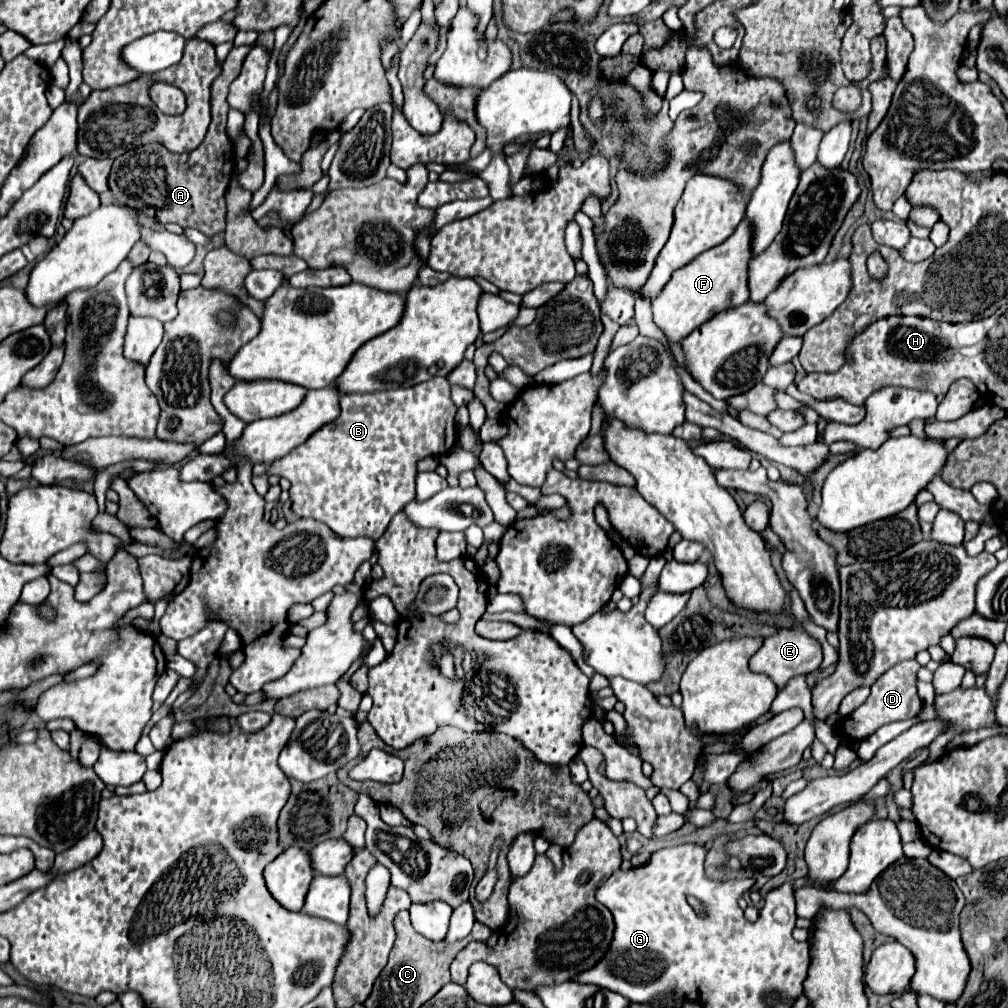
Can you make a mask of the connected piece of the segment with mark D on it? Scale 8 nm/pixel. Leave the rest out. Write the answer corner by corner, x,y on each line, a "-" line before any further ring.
906,660
906,662
900,662
900,664
892,666
888,672
884,672
874,682
868,700
860,708
856,708
850,716
842,718
834,726
836,734
840,734
842,738
848,738
852,742
862,742
872,732
876,732
876,728
880,728
884,724
914,718
922,710
922,700
918,698
918,692
916,692
916,672
918,672
918,668
920,668
920,664
916,660

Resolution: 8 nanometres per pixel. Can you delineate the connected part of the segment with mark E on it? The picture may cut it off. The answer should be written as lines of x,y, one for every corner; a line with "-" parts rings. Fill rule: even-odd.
782,628
776,634
768,636
762,644
762,648
750,658
750,668
754,672
768,674
774,682
778,682
778,688
782,690
784,684
806,672
814,672
822,664
822,646
816,638
812,638
806,630
792,630
792,628

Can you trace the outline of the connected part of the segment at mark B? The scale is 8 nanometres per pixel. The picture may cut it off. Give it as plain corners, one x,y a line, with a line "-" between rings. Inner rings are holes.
434,378
410,388
384,390
372,394
352,392
340,398
340,408
342,414
332,424
320,428
302,446
294,448
284,458
268,464
262,476
252,478
252,484
256,492
264,496
265,487
261,480
268,480
270,476
288,478
292,484
292,512
296,516
324,522
338,536
366,536
378,540
384,534
384,528
388,528
392,516
402,510
402,504
416,496
416,462
426,456
440,456
454,446
456,406
450,400
450,384
446,378

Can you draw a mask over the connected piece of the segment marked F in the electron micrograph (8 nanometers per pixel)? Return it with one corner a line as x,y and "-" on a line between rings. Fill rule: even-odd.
744,218
730,238
706,250
704,254
696,256
690,264
686,264
686,268
680,268
672,274
670,282
662,288
662,292
652,302
656,326
672,342
678,342
698,326
708,322
716,312
748,302
750,298
748,264
754,258
750,252
752,252
752,228
750,222

